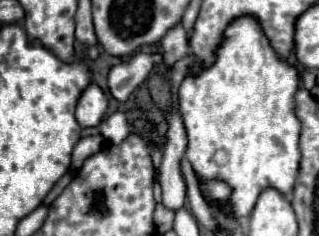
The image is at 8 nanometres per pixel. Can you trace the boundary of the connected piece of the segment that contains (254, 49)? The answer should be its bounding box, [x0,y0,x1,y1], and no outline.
[180,16,300,220]

